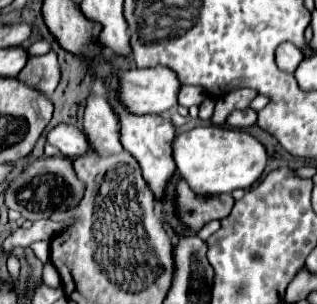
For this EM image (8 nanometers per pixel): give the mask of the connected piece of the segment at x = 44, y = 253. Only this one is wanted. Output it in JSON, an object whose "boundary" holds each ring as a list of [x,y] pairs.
{"boundary":[[[47,241],[35,242],[30,246],[35,256],[41,260],[43,264],[48,263],[50,259],[50,243]]]}

